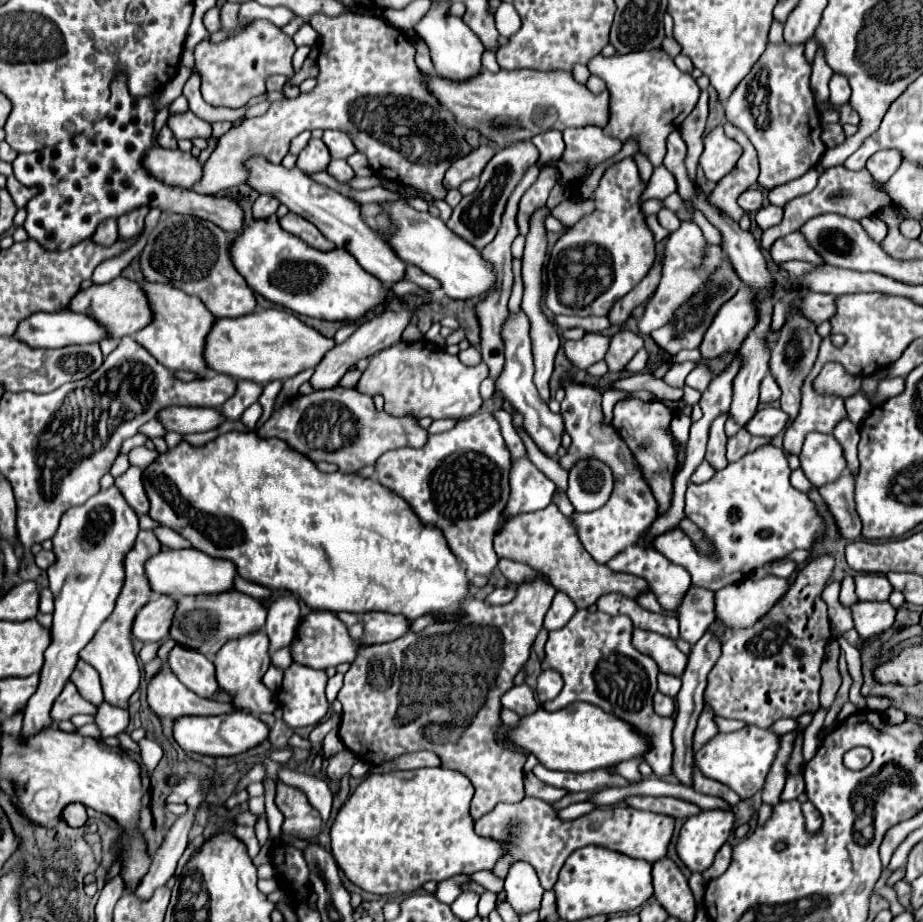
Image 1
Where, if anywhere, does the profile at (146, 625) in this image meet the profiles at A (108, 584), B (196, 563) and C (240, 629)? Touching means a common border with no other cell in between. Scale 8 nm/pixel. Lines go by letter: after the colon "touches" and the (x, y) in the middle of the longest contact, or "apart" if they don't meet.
A: apart
B: touches (167, 594)
C: touches (173, 617)

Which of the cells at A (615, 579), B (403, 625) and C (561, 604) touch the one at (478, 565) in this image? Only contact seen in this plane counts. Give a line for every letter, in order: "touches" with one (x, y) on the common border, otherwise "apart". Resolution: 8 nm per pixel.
A: touches (493, 544)
B: apart
C: apart

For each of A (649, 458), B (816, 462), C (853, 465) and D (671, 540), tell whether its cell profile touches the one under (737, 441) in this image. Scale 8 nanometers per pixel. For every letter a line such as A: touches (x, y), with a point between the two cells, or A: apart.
A: apart
B: apart
C: apart
D: touches (748, 452)

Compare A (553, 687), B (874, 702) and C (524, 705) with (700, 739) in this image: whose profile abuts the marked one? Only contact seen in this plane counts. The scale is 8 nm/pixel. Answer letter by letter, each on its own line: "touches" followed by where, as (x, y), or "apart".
A: apart
B: apart
C: apart

